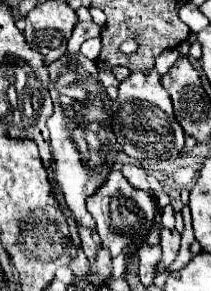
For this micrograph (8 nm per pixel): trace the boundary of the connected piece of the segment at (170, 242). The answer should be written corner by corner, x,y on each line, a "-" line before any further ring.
160,227
158,233
160,233
160,247
162,247
162,261
158,265
158,273
162,273
172,265
172,261
178,255
180,233
176,229
166,229
166,227

